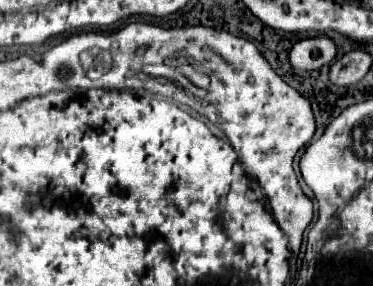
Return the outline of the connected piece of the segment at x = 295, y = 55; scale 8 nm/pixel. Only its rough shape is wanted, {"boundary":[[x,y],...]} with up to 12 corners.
{"boundary":[[329,36],[299,40],[289,52],[297,70],[333,62],[337,46]]}

